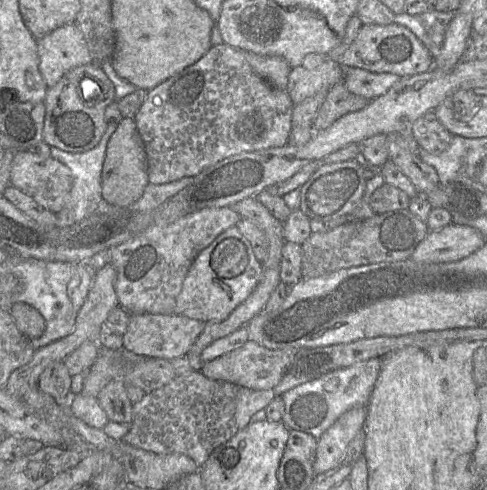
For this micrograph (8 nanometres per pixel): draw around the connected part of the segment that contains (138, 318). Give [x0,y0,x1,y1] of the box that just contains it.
[123,313,206,360]

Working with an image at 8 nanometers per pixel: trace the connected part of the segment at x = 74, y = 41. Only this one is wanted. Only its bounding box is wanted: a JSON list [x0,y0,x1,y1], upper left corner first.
[36,22,94,88]

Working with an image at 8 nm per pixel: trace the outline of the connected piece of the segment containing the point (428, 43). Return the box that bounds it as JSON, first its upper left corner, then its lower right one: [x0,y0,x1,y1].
[393,7,453,58]

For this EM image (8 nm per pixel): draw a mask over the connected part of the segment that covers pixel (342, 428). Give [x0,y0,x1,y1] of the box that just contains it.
[314,406,366,474]

